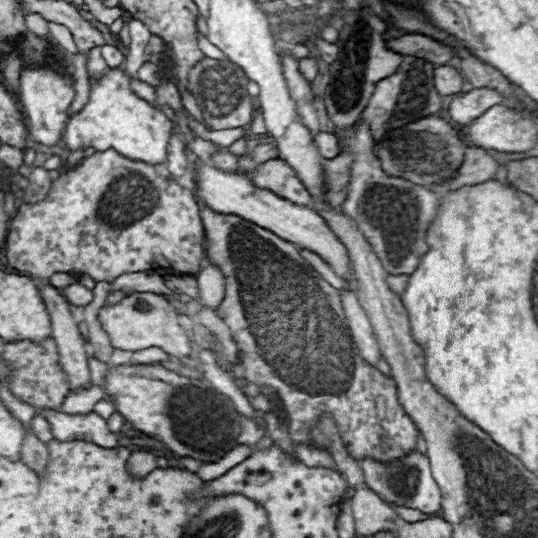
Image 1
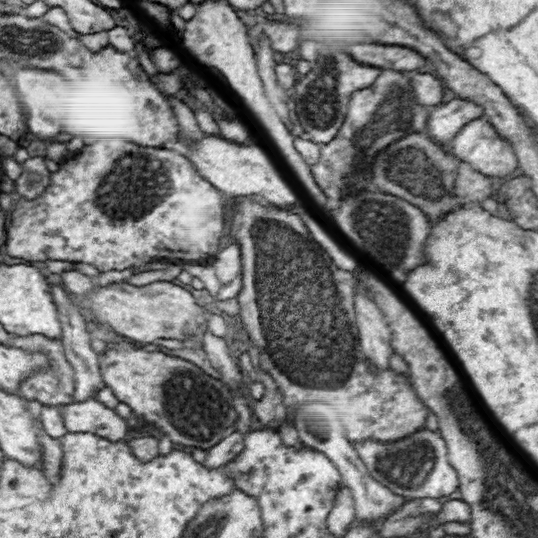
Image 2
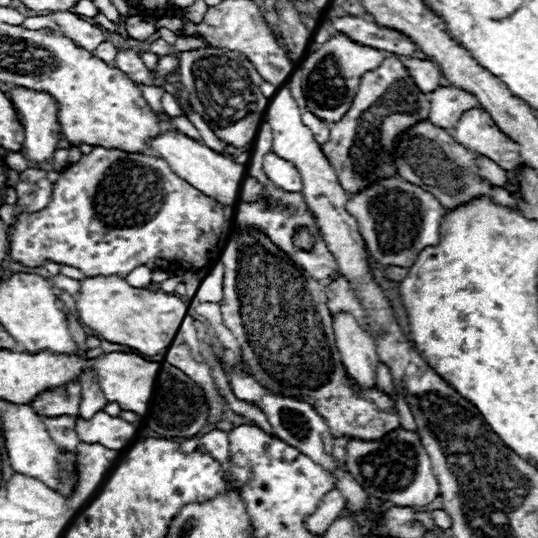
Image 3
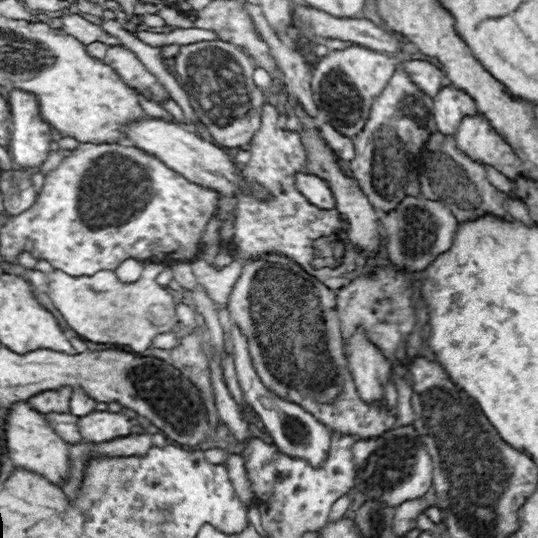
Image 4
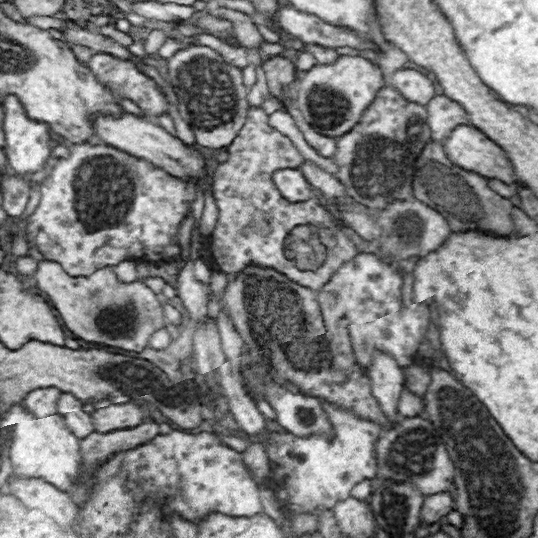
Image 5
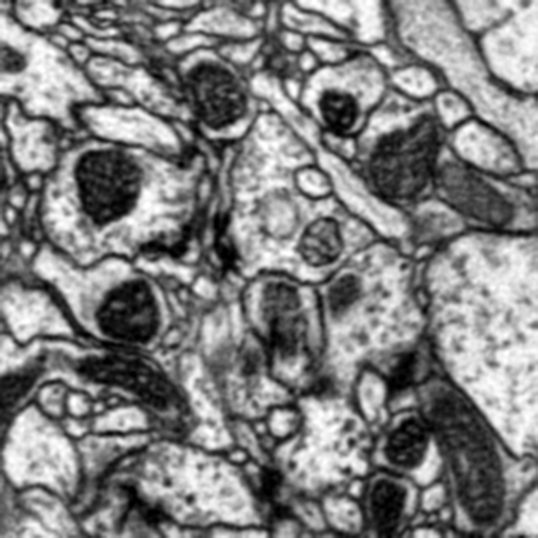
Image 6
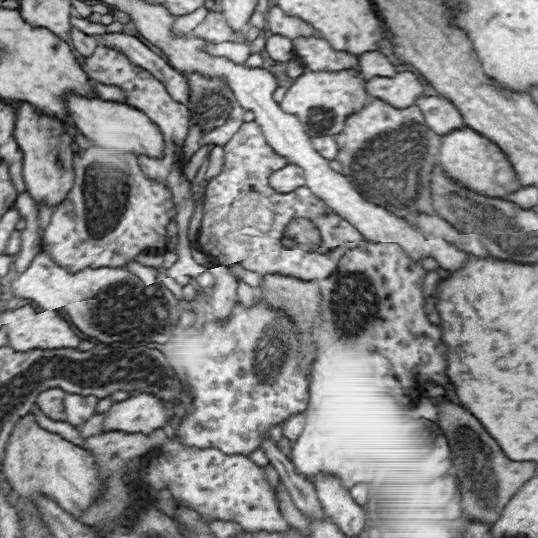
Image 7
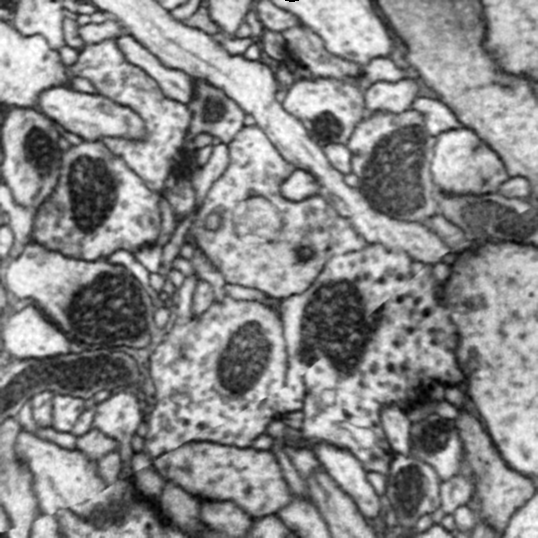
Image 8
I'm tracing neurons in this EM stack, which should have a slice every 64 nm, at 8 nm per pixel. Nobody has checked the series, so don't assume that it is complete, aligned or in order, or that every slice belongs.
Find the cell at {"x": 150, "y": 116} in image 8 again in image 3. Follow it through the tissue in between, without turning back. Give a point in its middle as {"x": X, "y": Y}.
{"x": 128, "y": 62}

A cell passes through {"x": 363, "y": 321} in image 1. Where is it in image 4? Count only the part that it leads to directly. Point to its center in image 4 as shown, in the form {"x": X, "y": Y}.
{"x": 372, "y": 373}

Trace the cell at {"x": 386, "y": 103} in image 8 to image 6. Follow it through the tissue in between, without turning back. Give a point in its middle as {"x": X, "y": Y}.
{"x": 416, "y": 82}

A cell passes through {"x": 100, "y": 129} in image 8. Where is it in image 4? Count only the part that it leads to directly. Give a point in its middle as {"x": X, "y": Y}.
{"x": 198, "y": 159}

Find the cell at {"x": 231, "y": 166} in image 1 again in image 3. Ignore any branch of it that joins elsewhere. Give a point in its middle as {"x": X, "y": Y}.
{"x": 206, "y": 134}

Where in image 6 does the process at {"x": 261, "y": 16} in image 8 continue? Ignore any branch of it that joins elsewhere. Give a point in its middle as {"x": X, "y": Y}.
{"x": 295, "y": 20}

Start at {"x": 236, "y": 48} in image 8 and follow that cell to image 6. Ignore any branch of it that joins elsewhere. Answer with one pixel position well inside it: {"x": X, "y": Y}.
{"x": 178, "y": 46}

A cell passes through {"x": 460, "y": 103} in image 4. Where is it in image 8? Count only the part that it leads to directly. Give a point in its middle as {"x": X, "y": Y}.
{"x": 439, "y": 117}

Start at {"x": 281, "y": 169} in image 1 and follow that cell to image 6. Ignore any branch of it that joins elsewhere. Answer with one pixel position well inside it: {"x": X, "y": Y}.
{"x": 313, "y": 182}

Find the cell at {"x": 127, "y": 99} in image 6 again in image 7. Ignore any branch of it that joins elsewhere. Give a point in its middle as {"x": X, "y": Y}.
{"x": 109, "y": 93}

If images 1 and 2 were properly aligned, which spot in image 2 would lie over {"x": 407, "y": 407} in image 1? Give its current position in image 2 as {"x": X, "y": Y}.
{"x": 418, "y": 394}

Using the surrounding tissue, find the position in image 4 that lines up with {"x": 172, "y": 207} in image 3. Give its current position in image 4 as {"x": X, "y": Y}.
{"x": 165, "y": 203}

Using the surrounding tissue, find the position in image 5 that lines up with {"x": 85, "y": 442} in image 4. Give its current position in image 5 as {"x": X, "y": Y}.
{"x": 88, "y": 437}

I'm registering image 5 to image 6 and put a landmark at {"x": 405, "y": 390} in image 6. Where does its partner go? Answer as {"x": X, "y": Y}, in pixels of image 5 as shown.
{"x": 420, "y": 393}

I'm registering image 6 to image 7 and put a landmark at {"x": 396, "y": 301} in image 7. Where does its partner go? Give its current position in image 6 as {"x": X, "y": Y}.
{"x": 387, "y": 289}

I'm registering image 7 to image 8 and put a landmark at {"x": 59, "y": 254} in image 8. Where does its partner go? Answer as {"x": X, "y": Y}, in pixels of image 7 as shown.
{"x": 67, "y": 261}

